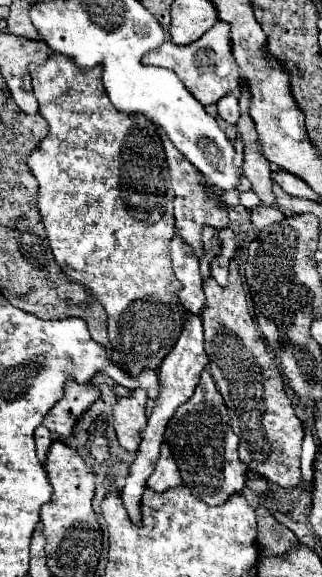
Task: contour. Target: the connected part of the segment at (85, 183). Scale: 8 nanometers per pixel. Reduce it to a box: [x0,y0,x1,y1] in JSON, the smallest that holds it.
[28,52,184,376]

